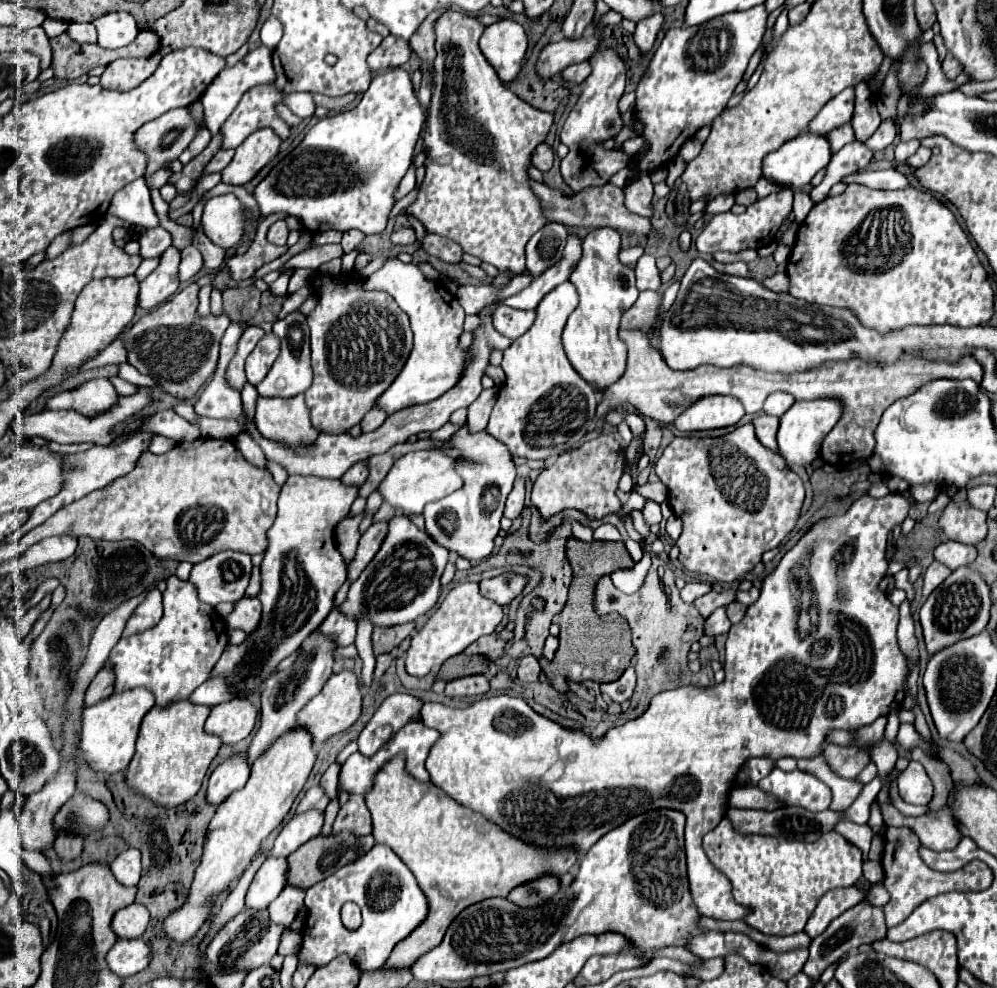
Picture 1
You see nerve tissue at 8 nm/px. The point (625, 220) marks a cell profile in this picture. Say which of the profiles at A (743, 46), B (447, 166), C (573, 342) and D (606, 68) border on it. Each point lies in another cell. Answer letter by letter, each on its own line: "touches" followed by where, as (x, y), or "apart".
A: touches (631, 210)
B: touches (538, 200)
C: touches (606, 225)
D: touches (591, 186)

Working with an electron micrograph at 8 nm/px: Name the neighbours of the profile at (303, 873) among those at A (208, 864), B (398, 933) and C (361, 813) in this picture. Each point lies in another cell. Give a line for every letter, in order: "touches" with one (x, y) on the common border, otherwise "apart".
A: apart
B: touches (330, 874)
C: touches (344, 831)

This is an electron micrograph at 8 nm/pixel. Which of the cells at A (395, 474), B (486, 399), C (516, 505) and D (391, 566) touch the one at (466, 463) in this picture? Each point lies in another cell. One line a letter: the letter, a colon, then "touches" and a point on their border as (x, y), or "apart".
A: touches (451, 492)
B: touches (473, 431)
C: touches (508, 495)
D: touches (437, 542)

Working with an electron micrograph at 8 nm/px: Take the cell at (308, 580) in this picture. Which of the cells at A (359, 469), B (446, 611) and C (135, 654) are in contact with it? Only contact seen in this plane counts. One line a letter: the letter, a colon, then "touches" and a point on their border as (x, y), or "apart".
A: touches (347, 484)
B: apart
C: touches (217, 660)

